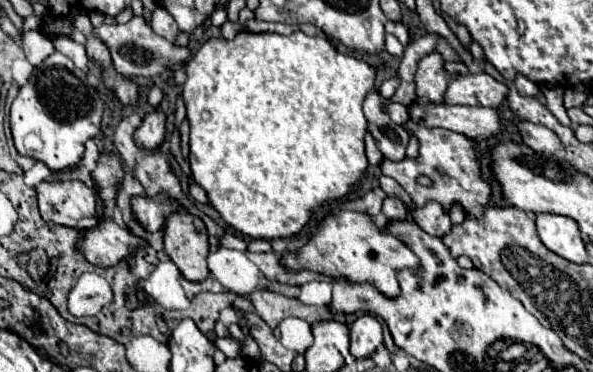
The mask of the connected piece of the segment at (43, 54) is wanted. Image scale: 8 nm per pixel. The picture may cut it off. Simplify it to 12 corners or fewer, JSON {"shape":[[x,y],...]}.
{"shape":[[40,31],[22,37],[22,49],[32,65],[54,53],[52,41]]}

